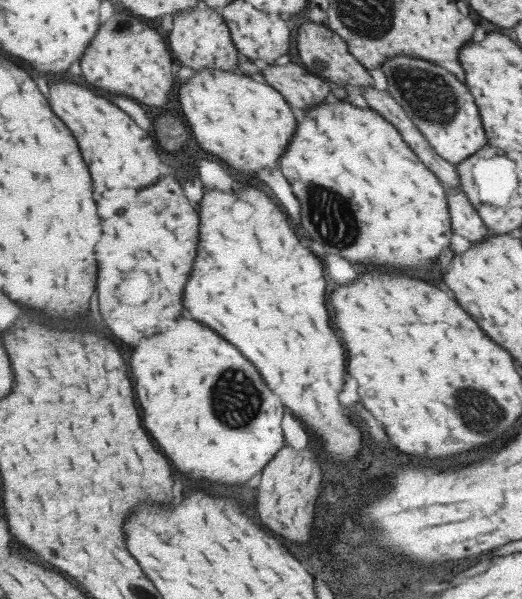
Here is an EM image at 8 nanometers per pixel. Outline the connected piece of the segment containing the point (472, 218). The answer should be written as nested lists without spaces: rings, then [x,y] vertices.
[[[448,188],[446,203],[449,213],[451,234],[460,236],[471,243],[481,243],[487,239],[487,228],[482,223],[479,215],[467,200],[460,188]]]

